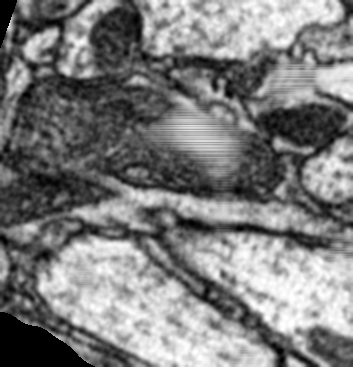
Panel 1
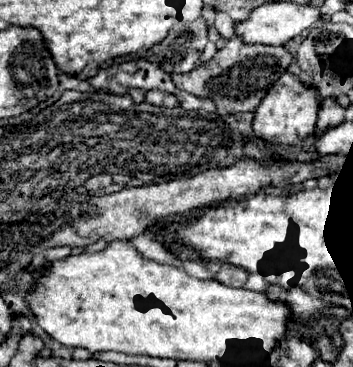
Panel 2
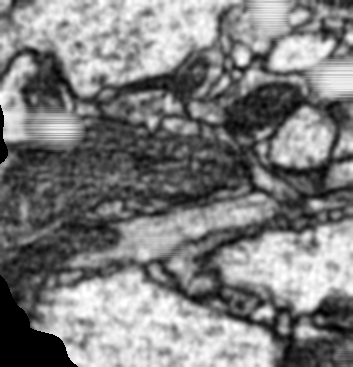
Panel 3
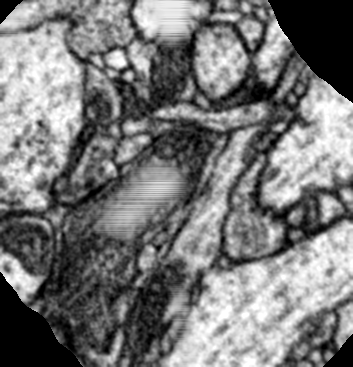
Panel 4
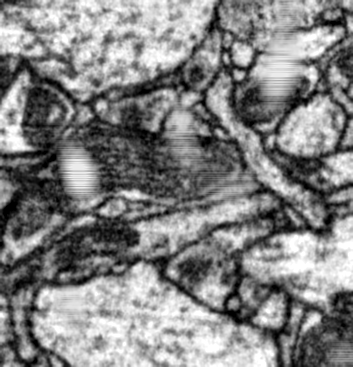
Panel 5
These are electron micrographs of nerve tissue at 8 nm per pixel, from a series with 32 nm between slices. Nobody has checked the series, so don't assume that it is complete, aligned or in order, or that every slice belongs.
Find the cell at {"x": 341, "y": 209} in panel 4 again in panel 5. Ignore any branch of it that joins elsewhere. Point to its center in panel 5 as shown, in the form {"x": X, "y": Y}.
{"x": 272, "y": 315}

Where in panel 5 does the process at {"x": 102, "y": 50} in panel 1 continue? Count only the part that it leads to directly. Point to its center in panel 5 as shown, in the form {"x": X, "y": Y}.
{"x": 32, "y": 113}

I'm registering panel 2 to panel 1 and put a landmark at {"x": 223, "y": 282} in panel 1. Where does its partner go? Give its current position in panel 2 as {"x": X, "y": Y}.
{"x": 217, "y": 256}

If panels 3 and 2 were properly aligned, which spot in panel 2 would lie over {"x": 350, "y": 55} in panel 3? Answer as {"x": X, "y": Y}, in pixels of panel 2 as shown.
{"x": 333, "y": 23}

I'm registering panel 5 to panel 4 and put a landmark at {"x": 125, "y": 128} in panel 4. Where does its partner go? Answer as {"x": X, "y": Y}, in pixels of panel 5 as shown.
{"x": 196, "y": 106}

